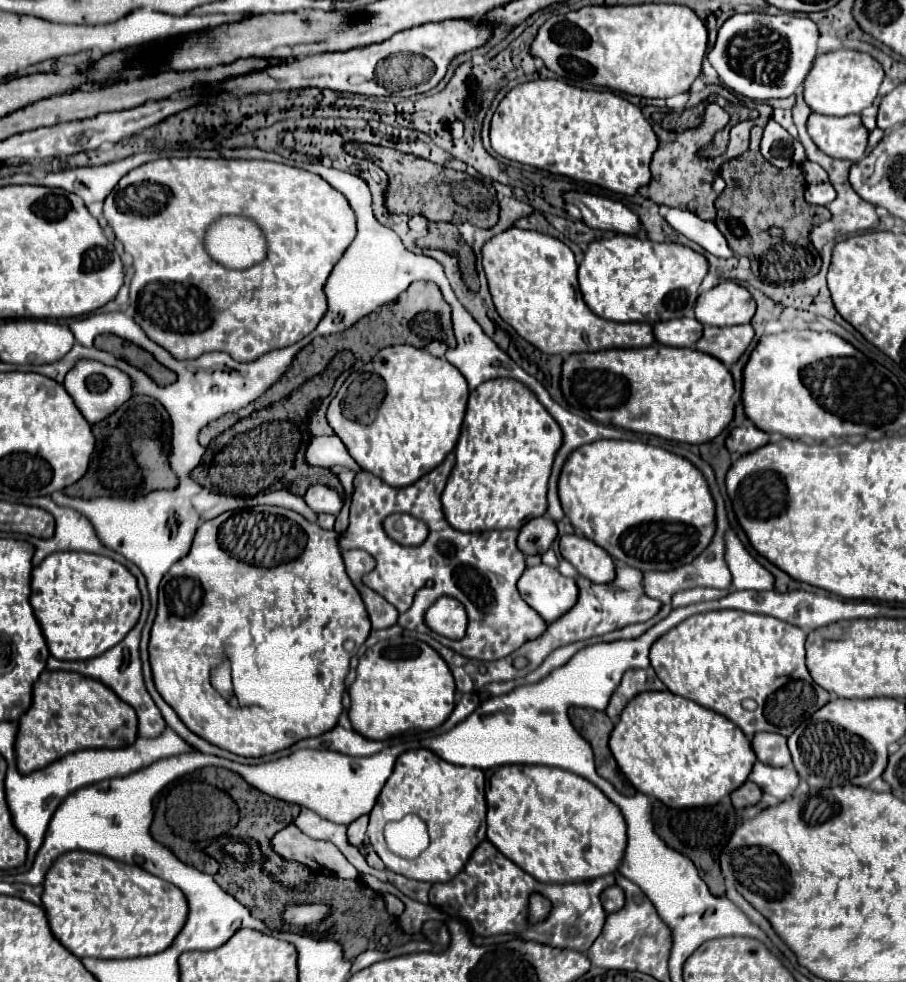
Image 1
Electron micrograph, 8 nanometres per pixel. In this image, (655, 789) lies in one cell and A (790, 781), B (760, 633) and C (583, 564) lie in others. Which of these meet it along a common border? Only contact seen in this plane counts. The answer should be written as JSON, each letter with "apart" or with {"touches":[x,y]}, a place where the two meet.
{"A":{"touches":[751,770]},"B":{"touches":[710,709]},"C":"apart"}

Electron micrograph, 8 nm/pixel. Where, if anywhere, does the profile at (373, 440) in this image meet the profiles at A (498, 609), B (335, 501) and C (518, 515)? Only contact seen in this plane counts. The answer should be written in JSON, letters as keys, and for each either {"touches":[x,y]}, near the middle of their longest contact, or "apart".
{"A":{"touches":[411,483]},"B":"apart","C":{"touches":[462,422]}}

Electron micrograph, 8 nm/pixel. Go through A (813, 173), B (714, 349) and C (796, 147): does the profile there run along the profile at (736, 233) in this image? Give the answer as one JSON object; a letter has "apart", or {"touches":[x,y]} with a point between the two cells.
{"A":{"touches":[803,174]},"B":"apart","C":{"touches":[767,159]}}

